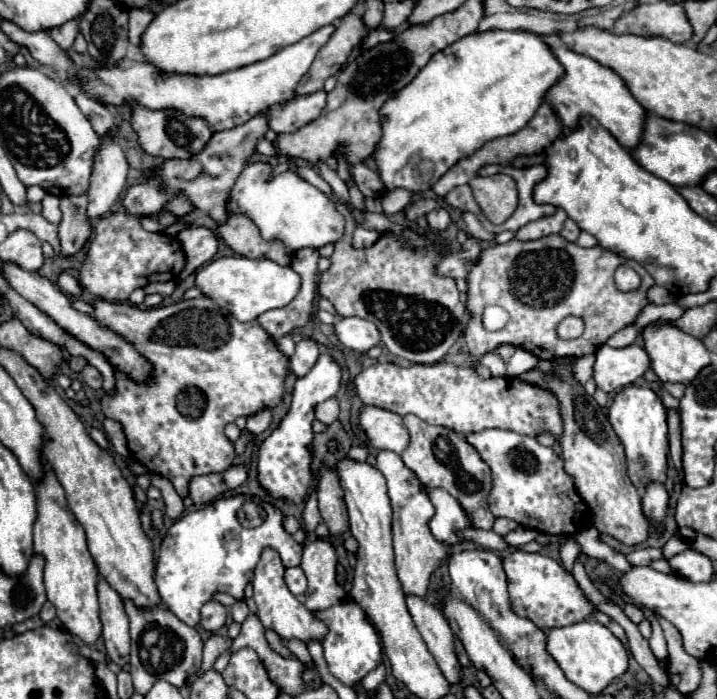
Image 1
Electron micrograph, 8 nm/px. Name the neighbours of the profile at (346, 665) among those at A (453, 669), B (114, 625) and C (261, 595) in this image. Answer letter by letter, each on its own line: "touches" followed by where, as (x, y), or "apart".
A: apart
B: apart
C: touches (323, 624)

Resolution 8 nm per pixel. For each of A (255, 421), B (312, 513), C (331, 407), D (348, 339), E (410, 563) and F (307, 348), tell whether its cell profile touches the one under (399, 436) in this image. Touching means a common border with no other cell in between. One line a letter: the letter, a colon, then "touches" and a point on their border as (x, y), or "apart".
A: apart
B: apart
C: apart
D: apart
E: touches (388, 450)
F: apart

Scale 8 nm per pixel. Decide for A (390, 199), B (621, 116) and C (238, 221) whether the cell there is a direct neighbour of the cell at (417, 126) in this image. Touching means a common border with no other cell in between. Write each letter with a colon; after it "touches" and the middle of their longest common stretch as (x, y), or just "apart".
A: touches (403, 188)
B: touches (560, 78)
C: apart

